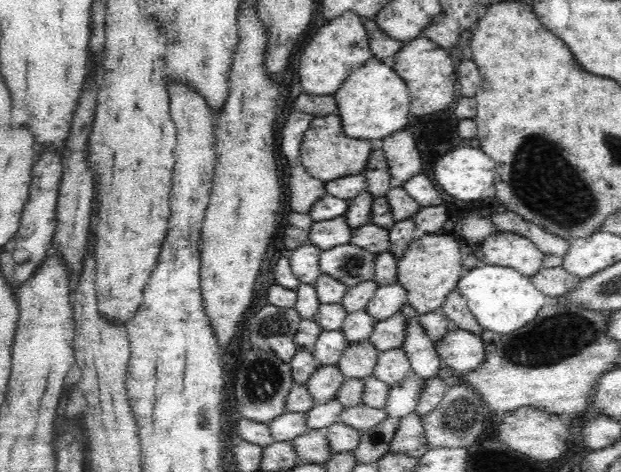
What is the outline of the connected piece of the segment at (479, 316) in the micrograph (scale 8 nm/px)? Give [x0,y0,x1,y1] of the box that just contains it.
[458,263,551,334]

